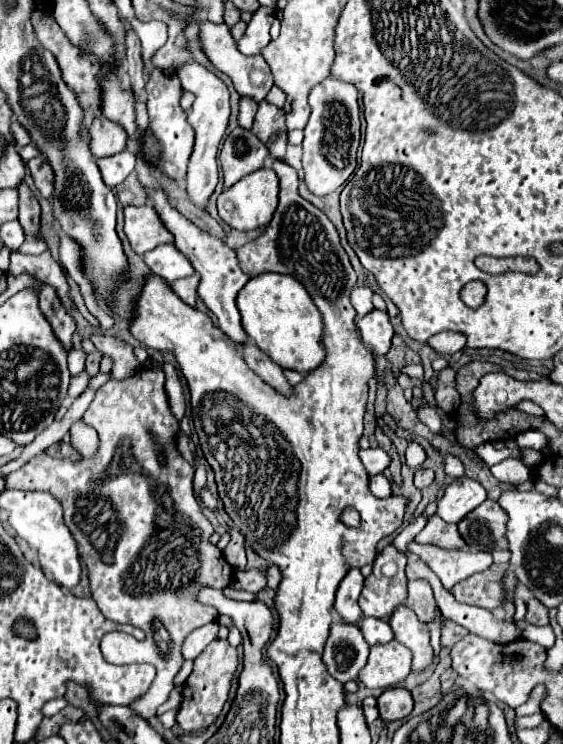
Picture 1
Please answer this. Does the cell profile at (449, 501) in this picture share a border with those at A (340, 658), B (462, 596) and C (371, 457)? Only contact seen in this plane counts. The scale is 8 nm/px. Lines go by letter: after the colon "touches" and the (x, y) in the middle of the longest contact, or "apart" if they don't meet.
A: apart
B: apart
C: apart

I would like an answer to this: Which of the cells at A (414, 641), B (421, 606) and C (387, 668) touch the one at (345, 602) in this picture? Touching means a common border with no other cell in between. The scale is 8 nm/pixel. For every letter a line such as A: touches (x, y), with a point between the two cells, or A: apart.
A: apart
B: apart
C: apart

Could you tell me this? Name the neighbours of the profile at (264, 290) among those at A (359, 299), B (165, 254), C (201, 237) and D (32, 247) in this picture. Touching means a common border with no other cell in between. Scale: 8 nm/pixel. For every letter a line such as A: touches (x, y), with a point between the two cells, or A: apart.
A: apart
B: apart
C: touches (239, 312)
D: apart

